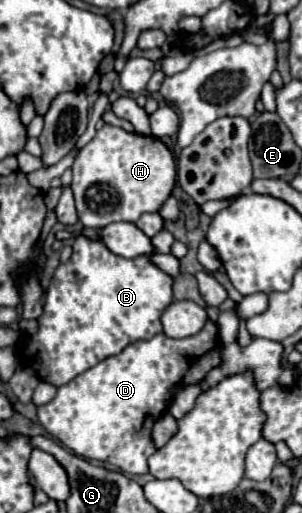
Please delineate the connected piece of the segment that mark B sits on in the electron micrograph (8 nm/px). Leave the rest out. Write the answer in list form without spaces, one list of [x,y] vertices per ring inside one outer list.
[[[86,237],[74,239],[74,253],[66,263],[60,263],[44,299],[44,313],[38,317],[38,331],[28,335],[22,345],[18,345],[22,365],[30,367],[40,381],[60,387],[72,381],[76,375],[94,367],[102,359],[120,353],[134,341],[150,339],[162,333],[160,315],[172,303],[172,277],[150,263],[148,255],[136,259],[124,259],[114,255],[104,247],[104,243],[90,241]]]

